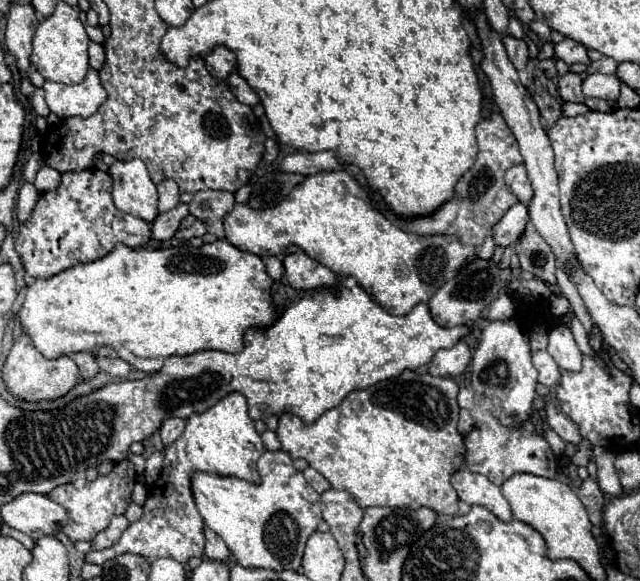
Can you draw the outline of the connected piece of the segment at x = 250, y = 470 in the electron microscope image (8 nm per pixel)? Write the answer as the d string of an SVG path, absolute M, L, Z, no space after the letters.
M231 393L205 413L191 415L187 419L183 435L165 449L163 471L155 485L149 487L149 495L143 505L143 517L131 523L113 547L89 551L85 555L85 561L103 565L105 561L115 559L121 553L135 553L147 559L173 557L179 563L187 563L189 557L203 557L205 525L193 501L191 475L195 471L205 471L227 477L239 477L249 483L259 483L255 463L263 455L263 451L265 447L253 427L253 419L247 415L247 401L241 393Z

